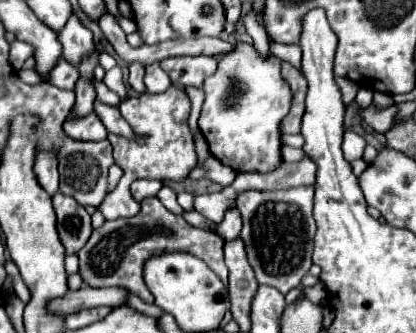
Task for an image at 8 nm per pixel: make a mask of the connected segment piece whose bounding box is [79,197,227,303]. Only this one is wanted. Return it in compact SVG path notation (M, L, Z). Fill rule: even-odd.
M149 197L141 201L141 211L135 217L105 221L99 229L93 231L85 247L79 251L79 275L83 277L83 283L89 287L121 285L137 297L141 297L143 301L153 303L153 295L143 281L143 263L151 255L159 255L165 251L189 251L201 257L221 277L221 281L227 283L223 245L225 241L217 233L189 225L183 217L167 211L157 197Z

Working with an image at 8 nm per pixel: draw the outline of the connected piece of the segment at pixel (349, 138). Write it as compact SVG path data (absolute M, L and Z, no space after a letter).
M345 131L345 139L343 139L343 153L345 153L345 159L351 163L355 159L361 159L363 157L363 151L367 147L367 141L355 133L355 131Z

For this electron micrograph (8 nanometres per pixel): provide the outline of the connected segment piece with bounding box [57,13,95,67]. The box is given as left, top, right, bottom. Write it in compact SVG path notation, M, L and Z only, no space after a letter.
M71 13L67 25L57 35L59 35L59 43L63 47L63 59L67 59L75 67L79 65L83 55L87 55L95 49L93 33L87 27L83 27L83 23L77 19L75 13Z

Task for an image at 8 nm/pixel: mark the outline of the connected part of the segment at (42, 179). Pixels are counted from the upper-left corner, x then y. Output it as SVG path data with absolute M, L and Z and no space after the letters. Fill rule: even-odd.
M39 153L35 163L35 175L39 185L49 193L55 195L59 191L59 173L57 173L57 159L53 153Z

